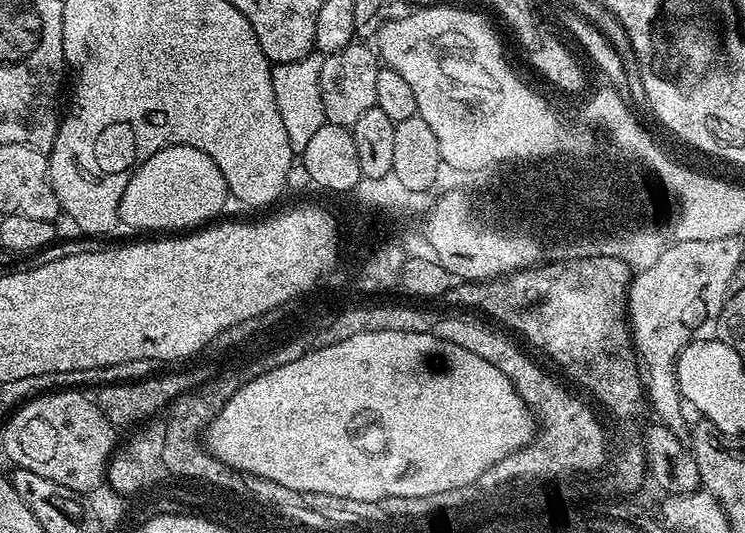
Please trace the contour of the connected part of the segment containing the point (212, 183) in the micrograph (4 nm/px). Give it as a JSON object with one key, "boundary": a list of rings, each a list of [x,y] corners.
{"boundary":[[[175,144],[164,147],[133,172],[119,203],[118,218],[123,227],[126,225],[134,230],[188,230],[215,219],[229,198],[228,184],[217,164],[204,151],[195,150],[189,144]]]}

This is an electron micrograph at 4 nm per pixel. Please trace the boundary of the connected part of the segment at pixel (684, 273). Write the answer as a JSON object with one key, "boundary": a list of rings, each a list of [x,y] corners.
{"boundary":[[[705,240],[703,244],[680,244],[680,248],[672,248],[672,252],[664,252],[664,256],[660,256],[660,264],[656,264],[656,268],[648,268],[648,272],[644,272],[644,276],[640,276],[636,284],[628,281],[626,319],[630,329],[630,344],[634,352],[648,352],[648,356],[652,356],[652,352],[660,352],[660,348],[676,348],[676,344],[685,348],[688,343],[684,341],[684,336],[695,337],[699,333],[699,328],[707,322],[710,315],[710,309],[704,305],[704,288],[708,288],[708,284],[720,284],[720,272],[716,272],[716,264],[720,264],[720,256],[724,256],[724,248],[728,248],[725,240]]]}

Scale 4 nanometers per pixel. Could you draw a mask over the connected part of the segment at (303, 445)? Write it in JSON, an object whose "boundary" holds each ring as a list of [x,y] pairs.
{"boundary":[[[374,330],[354,334],[337,344],[324,344],[319,347],[313,347],[297,361],[247,381],[229,398],[226,406],[222,406],[215,422],[206,433],[206,443],[223,464],[229,464],[237,473],[277,483],[295,494],[317,492],[322,498],[332,497],[336,492],[429,492],[431,488],[461,484],[462,478],[476,476],[479,468],[501,463],[508,451],[526,448],[533,442],[534,433],[538,428],[533,409],[517,394],[512,380],[506,378],[506,374],[502,374],[498,366],[490,366],[490,362],[478,358],[478,354],[470,354],[470,350],[462,350],[462,346],[454,346],[432,332]]]}

